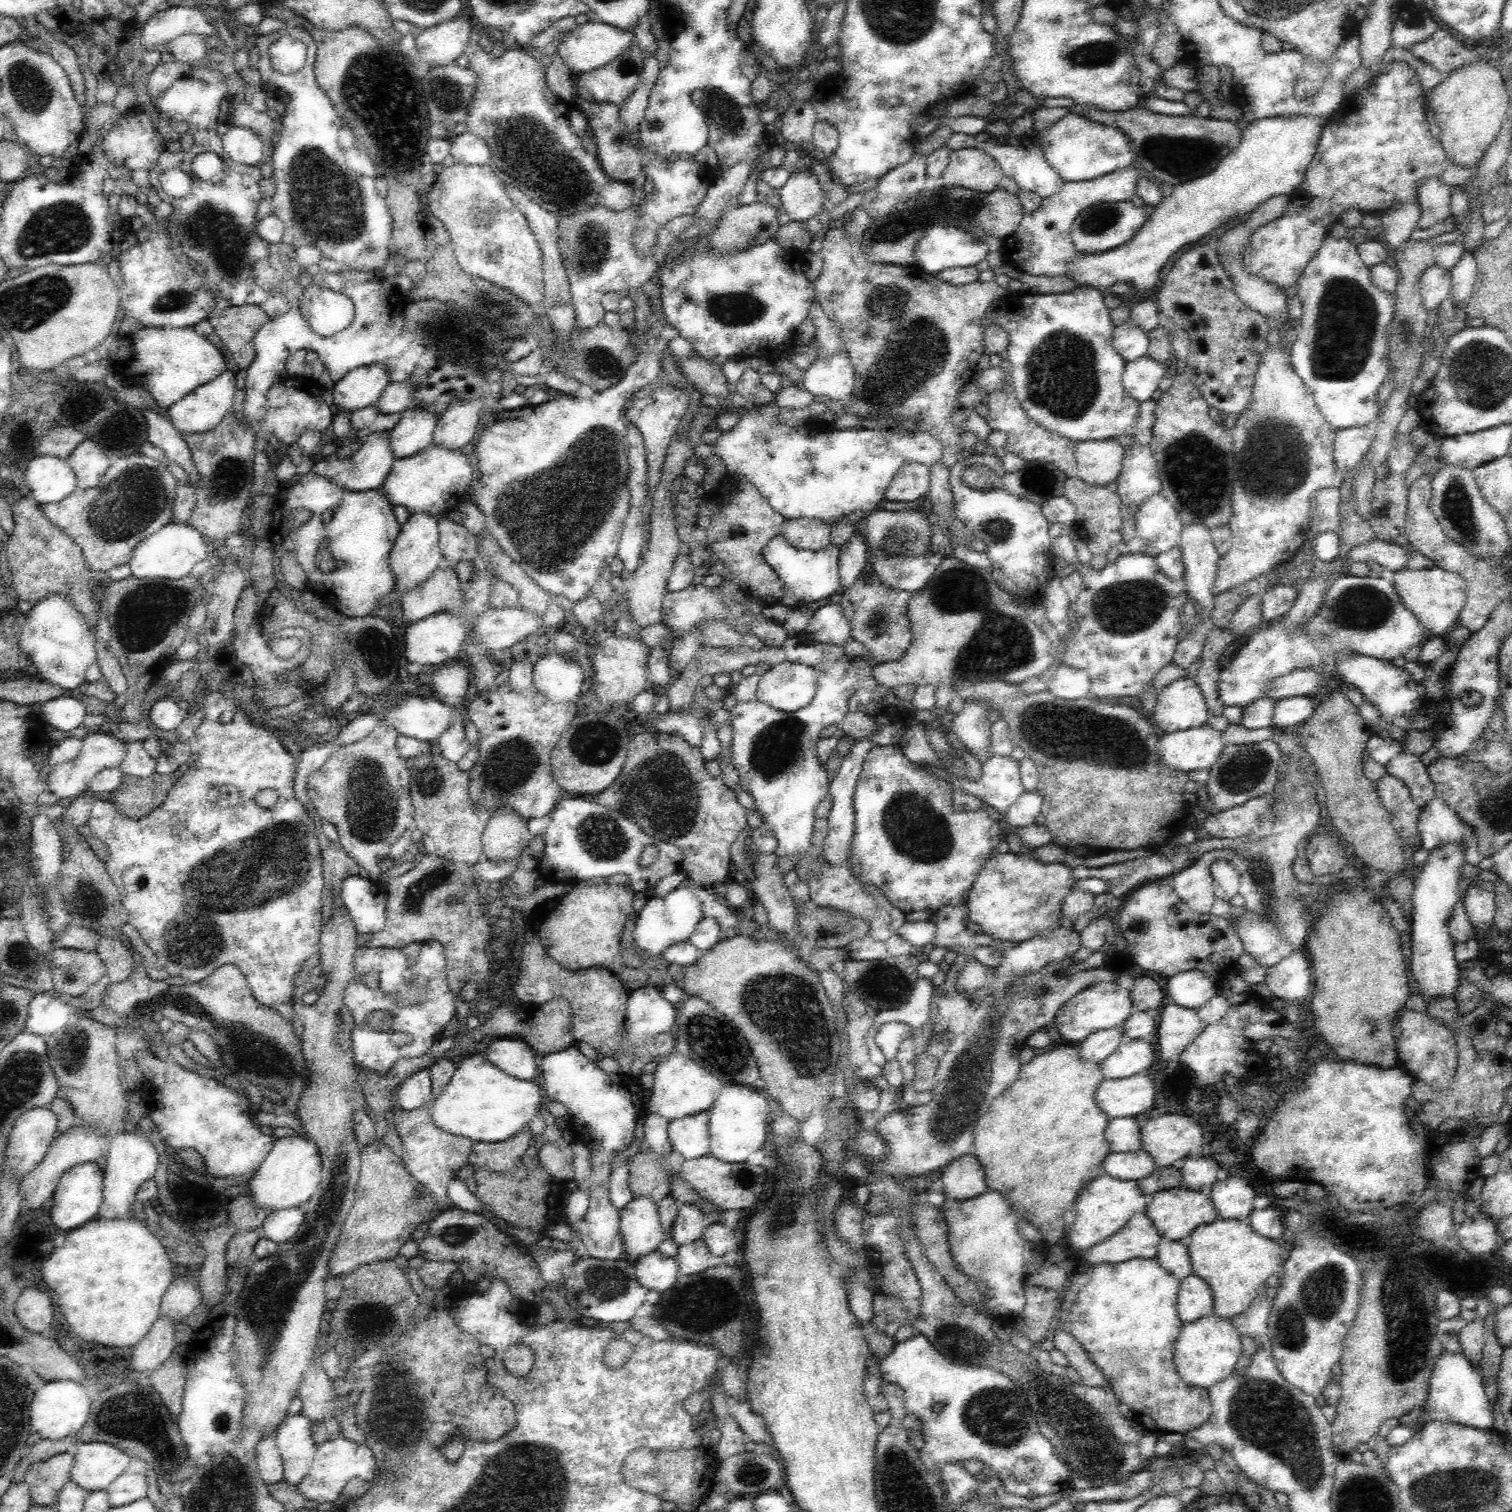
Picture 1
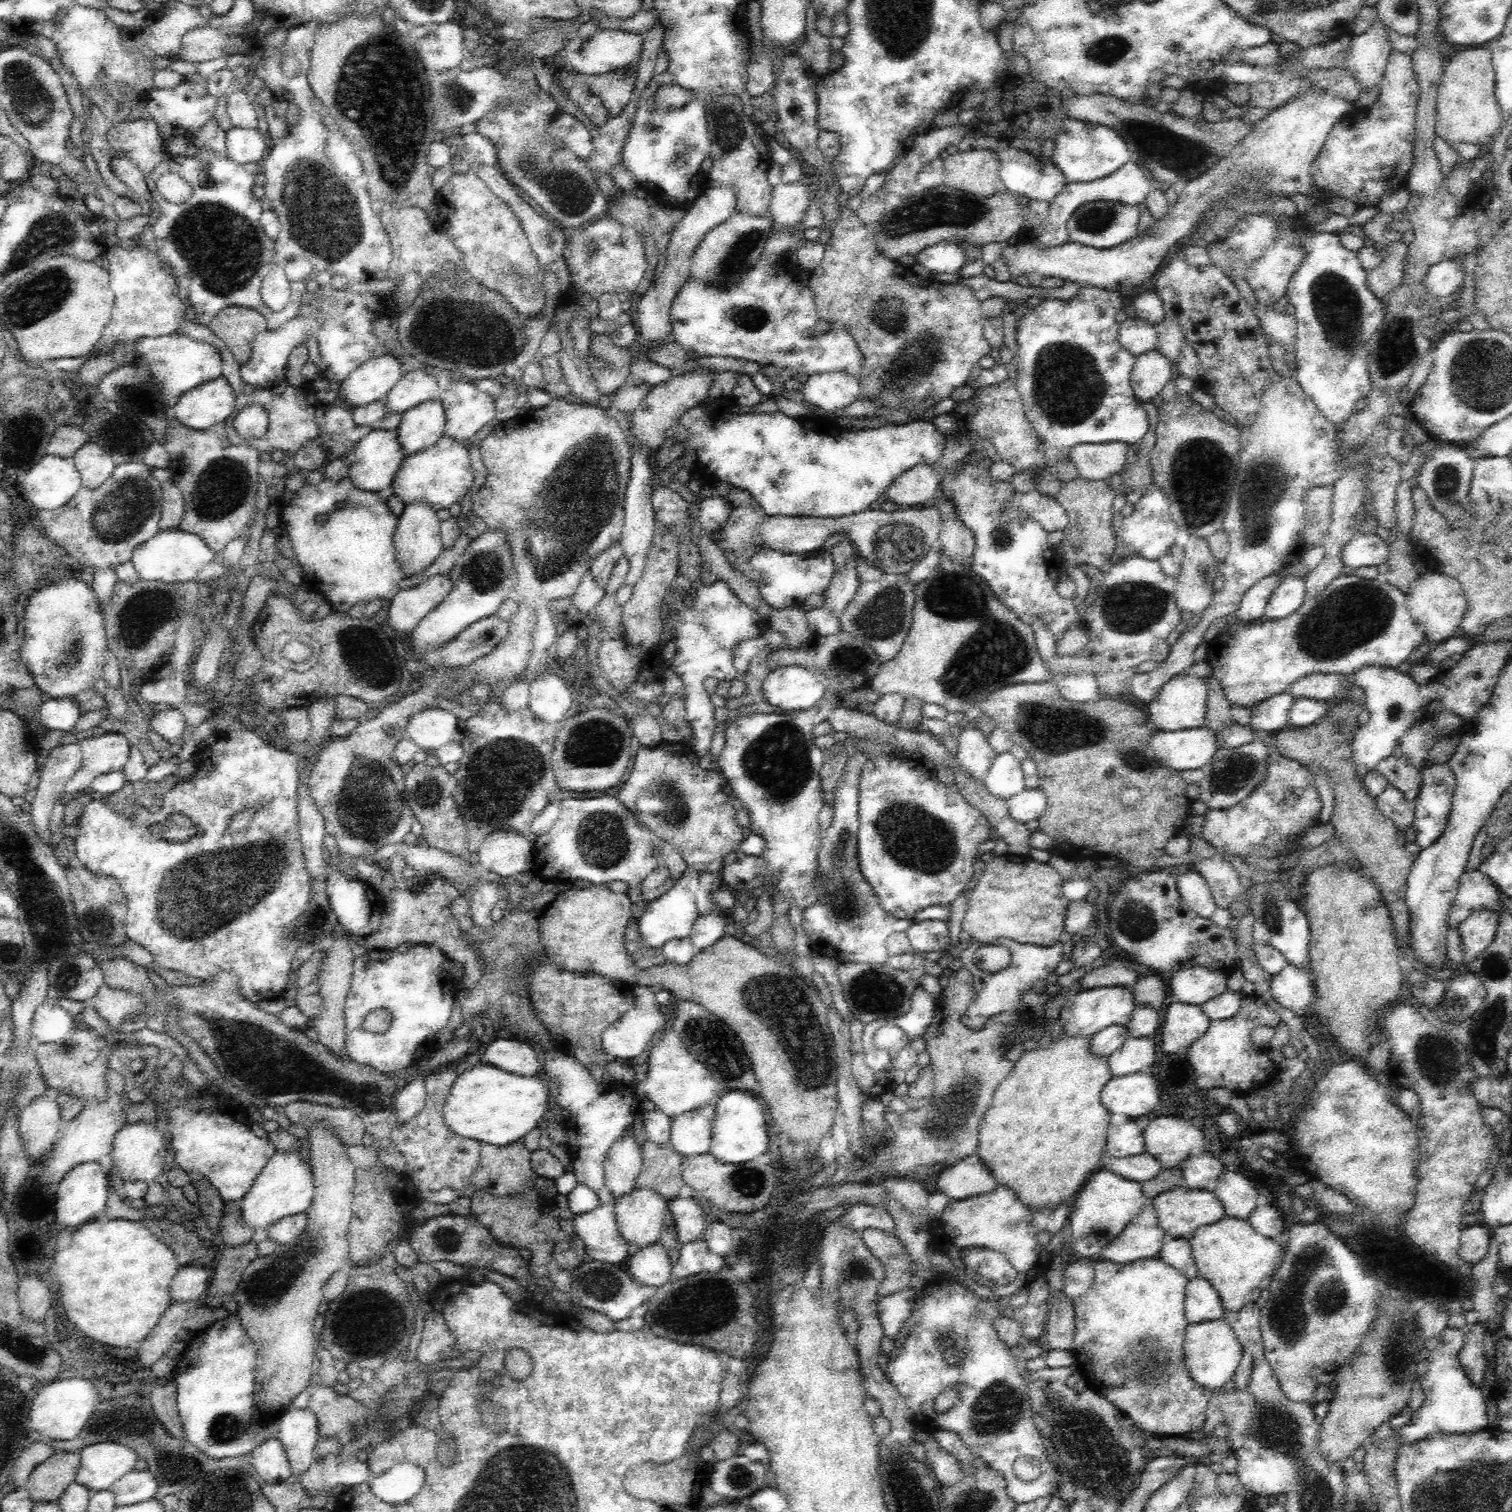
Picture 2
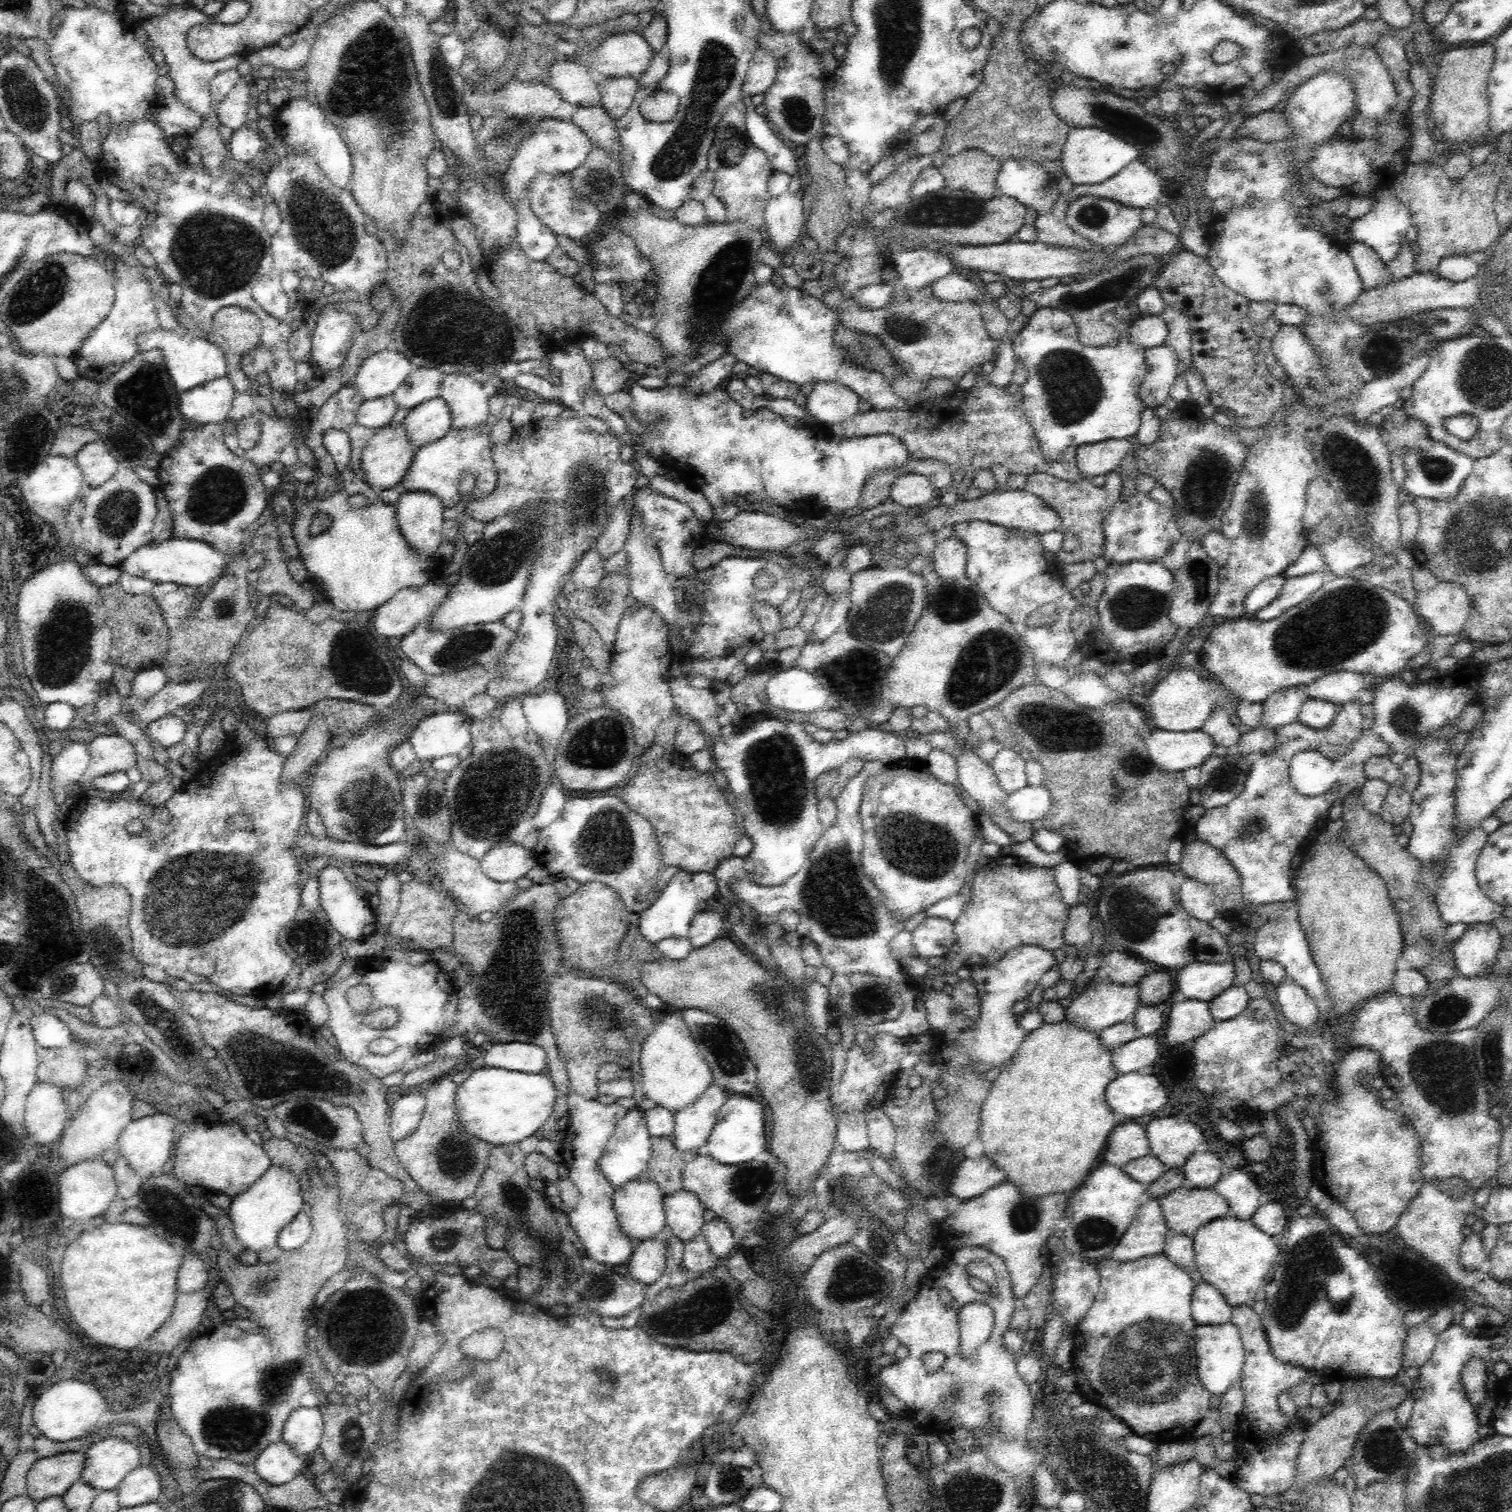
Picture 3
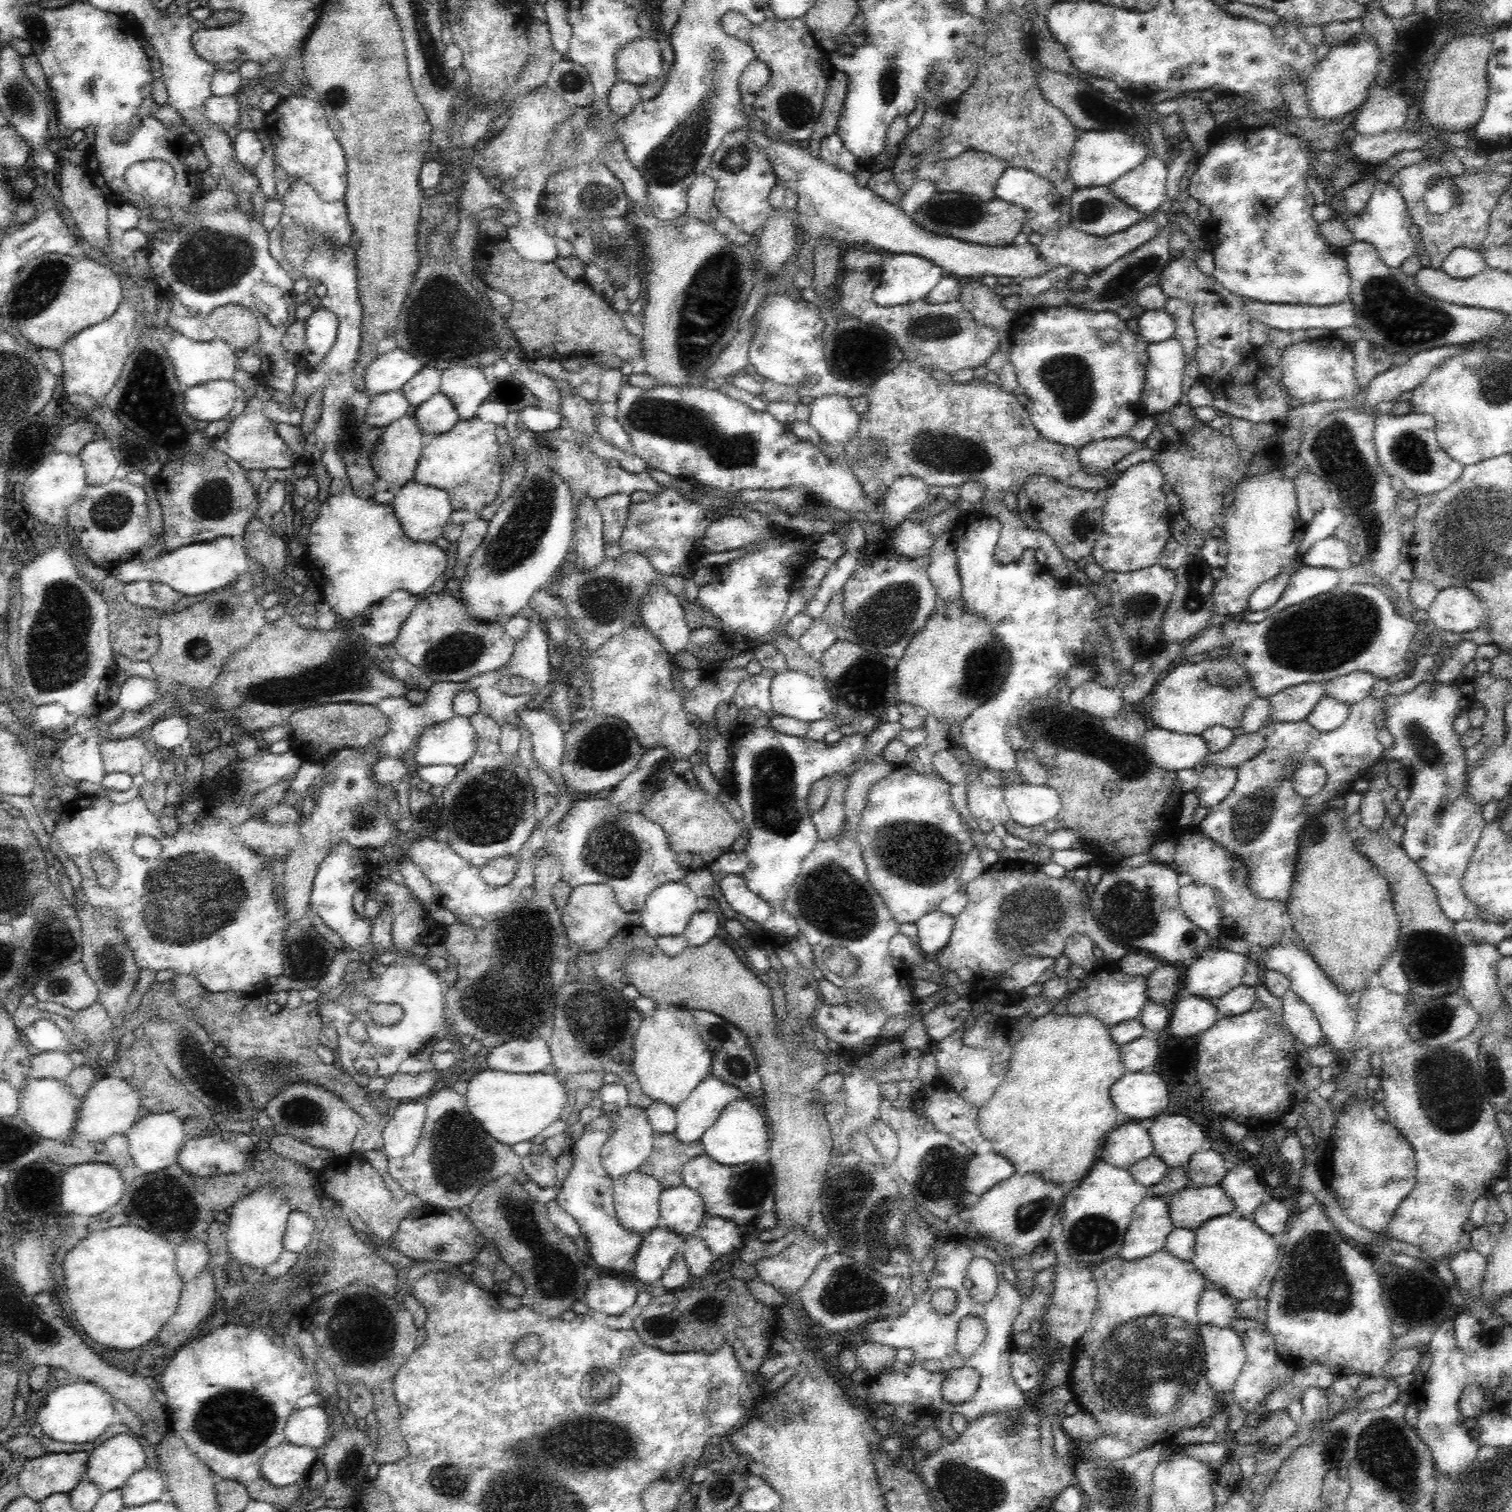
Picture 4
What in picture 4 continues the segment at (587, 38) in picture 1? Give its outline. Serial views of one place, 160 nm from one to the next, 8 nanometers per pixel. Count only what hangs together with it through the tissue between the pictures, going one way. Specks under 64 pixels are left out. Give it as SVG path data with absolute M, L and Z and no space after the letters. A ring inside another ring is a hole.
M638 36L638 38L632 38L632 40L624 42L616 50L616 72L622 80L631 82L636 86L651 82L662 76L664 72L668 72L668 70L664 70L664 60L660 53L660 47L658 47L658 40Z

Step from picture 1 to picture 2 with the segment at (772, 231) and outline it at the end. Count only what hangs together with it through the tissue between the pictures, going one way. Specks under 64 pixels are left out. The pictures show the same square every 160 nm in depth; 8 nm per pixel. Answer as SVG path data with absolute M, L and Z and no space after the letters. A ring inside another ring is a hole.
M736 211L728 220L721 222L703 236L693 252L687 280L699 280L714 286L728 288L738 282L738 278L762 254L773 220L770 215L752 214L751 212Z

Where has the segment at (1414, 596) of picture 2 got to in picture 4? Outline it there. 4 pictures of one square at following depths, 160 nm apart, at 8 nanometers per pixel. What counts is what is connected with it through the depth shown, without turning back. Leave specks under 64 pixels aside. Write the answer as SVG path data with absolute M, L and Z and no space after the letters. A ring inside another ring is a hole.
M1447 586L1438 591L1428 606L1428 618L1436 627L1448 635L1480 629L1485 618L1484 605L1480 597L1466 587Z

